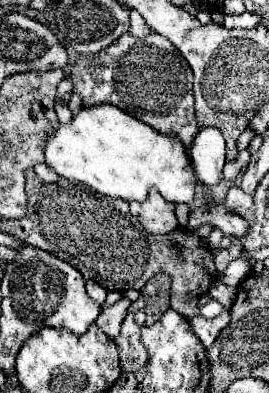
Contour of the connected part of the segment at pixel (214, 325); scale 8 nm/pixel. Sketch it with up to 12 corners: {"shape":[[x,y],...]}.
{"shape":[[224,309],[214,319],[192,317],[190,327],[200,343],[210,349],[218,333],[230,323]]}

